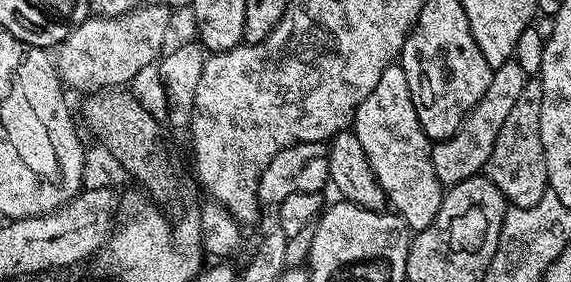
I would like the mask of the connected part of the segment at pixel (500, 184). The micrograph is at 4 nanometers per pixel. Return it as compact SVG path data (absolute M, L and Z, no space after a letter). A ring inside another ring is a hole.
M531 77L524 82L521 97L517 97L517 105L513 105L505 125L501 125L501 133L497 133L497 141L493 145L493 153L489 153L485 174L489 181L493 181L493 185L497 185L497 189L501 189L511 207L532 207L541 201L543 195L548 194L547 162L545 149L541 145L541 85L538 78Z

